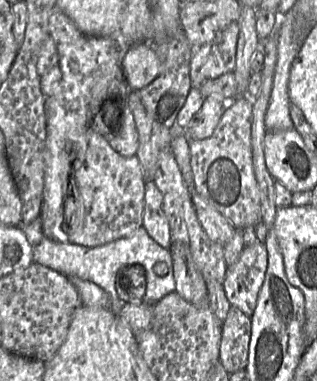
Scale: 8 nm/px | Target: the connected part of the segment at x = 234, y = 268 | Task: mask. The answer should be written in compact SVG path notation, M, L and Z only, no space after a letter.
M256 240L244 245L237 262L227 266L223 287L230 306L251 317L268 265L265 242Z

